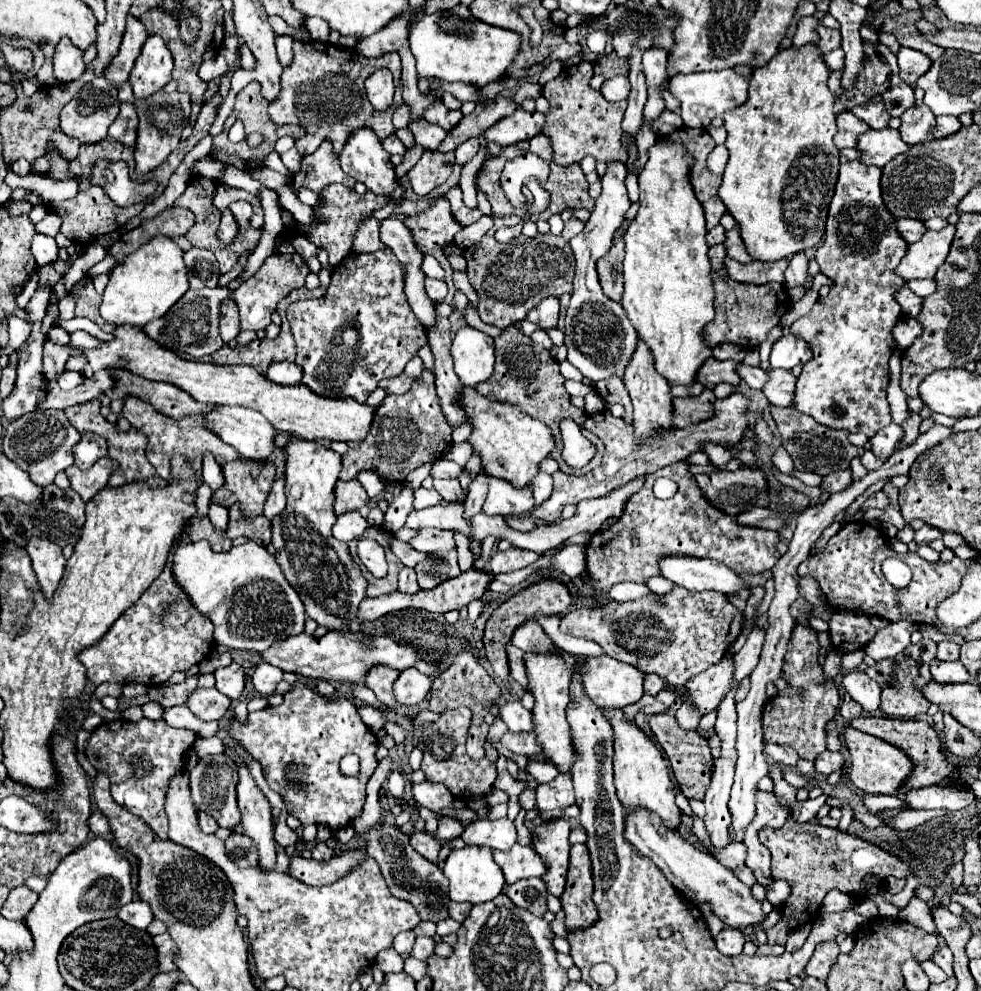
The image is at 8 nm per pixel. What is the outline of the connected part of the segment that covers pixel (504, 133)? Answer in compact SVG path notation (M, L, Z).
M517 108L513 116L507 116L505 120L493 124L493 128L485 132L485 140L505 148L541 134L543 124L545 124L545 114L525 112L523 108Z

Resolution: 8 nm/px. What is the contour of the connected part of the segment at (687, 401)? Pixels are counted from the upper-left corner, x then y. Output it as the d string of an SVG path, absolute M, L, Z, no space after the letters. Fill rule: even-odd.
M705 388L701 396L675 398L675 404L673 404L673 408L677 408L677 416L673 422L675 428L685 428L685 426L693 426L703 420L709 420L715 414L713 402L715 402L715 394L709 388Z

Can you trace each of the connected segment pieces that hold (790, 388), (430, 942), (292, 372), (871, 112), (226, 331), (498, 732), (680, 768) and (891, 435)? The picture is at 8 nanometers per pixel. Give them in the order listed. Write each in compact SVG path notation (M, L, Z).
M769 368L769 382L765 384L763 394L767 394L767 400L775 406L793 406L795 380L797 378L791 372Z
M417 936L411 954L413 954L415 958L427 962L431 956L435 956L435 940L433 940L433 938L427 938L427 936Z
M277 362L269 366L267 378L277 384L299 384L303 378L303 370L295 362Z
M879 96L867 100L865 104L859 104L851 110L857 118L861 118L863 122L867 122L871 128L875 130L881 130L881 128L887 128L889 120L891 120L891 114L887 112L883 100Z
M227 298L221 302L221 338L223 342L231 342L239 336L239 308L235 304L235 300Z
M493 706L493 716L495 716L495 720L493 720L493 724L491 724L491 728L489 728L489 736L487 736L487 742L493 742L493 746L495 746L495 742L499 742L501 736L509 730L509 728L505 728L505 724L501 724L501 718L499 718L497 712L499 712L499 708Z
M653 714L649 720L651 732L657 738L659 746L665 750L671 762L671 768L675 770L675 780L681 788L681 792L687 796L689 800L703 800L707 786L711 784L711 776L713 776L713 756L711 756L711 748L707 744L707 740L703 740L697 732L693 730L683 730L679 728L675 716L661 716L661 714Z
M891 422L887 428L883 428L881 432L877 432L877 436L873 436L869 442L871 442L871 452L881 458L881 460L887 460L895 450L897 446L901 444L903 440L903 428L897 426L895 422Z

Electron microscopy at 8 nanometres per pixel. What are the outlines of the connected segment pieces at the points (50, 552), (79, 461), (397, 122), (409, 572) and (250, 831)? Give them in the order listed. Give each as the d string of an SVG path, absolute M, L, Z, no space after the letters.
M33 538L25 550L33 560L33 570L41 584L41 590L49 598L59 588L65 576L67 560L61 552L61 546L57 546L47 538Z
M95 436L93 440L81 440L77 448L73 448L73 452L75 452L75 466L91 468L97 462L97 458L107 454L107 442L101 436Z
M403 104L403 106L399 106L395 110L395 114L393 114L393 126L395 126L395 130L409 126L409 106L407 104Z
M404 567L398 574L399 588L398 591L402 593L416 594L420 587L417 582L417 574L413 568Z
M239 766L237 802L243 814L241 818L243 834L249 836L257 846L261 872L273 872L277 862L277 842L275 842L271 806L269 806L269 800L261 794L257 784L253 782L245 766Z

